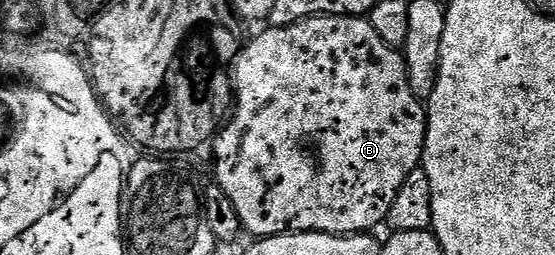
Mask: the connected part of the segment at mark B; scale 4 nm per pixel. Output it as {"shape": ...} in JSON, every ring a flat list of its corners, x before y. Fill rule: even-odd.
{"shape":[[311,16,308,20,300,20,297,24,291,24,285,28,268,26,265,29,265,32,258,33,249,44,247,41,243,45,244,53,240,55,240,116,236,116,236,124,232,124,232,128,228,128,228,132,224,132,224,140,221,140,220,145,214,150,214,161,216,160,215,183,220,185,220,189,226,194,226,198,230,198,230,202,234,202,234,210,238,210,241,229,250,231,257,238,287,236,290,232,321,232,322,234,334,234,335,236,371,233,376,230,372,228,381,227,385,223,394,203,394,198,398,195,398,190,401,189,406,178,410,177,411,172,421,167,424,159,424,139,428,133,428,114,425,105,410,90,408,65,404,63,403,55,397,49,386,46,386,42,382,42,382,38,378,38,374,26,370,26,370,22,362,16]]}

